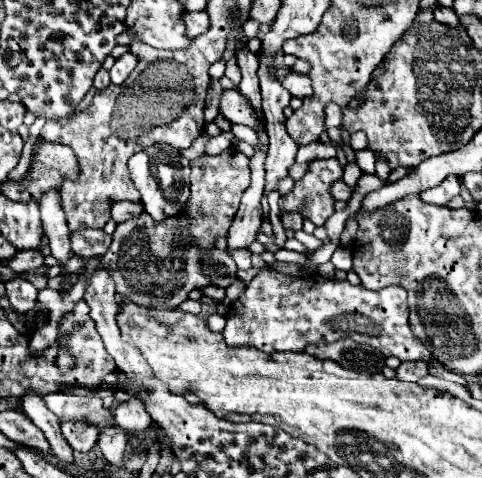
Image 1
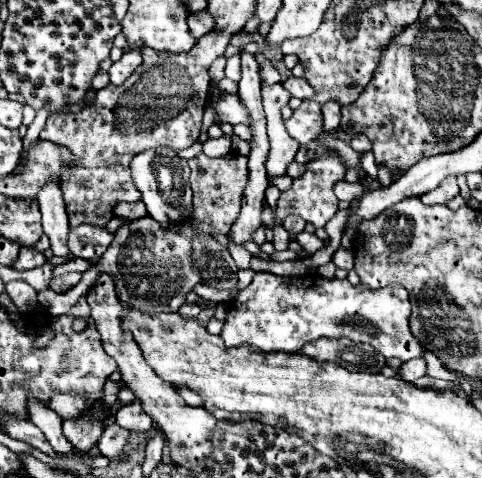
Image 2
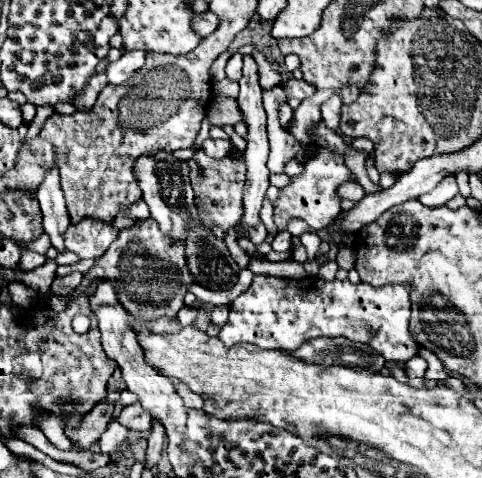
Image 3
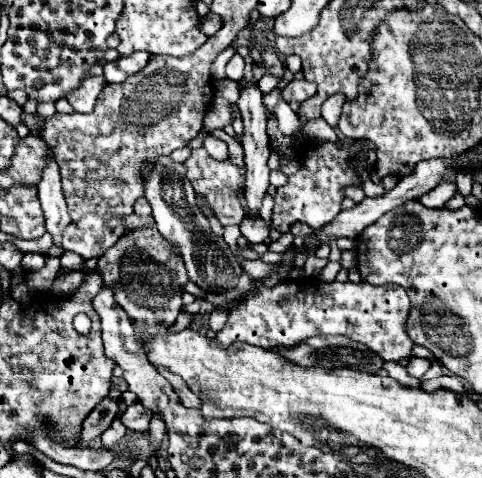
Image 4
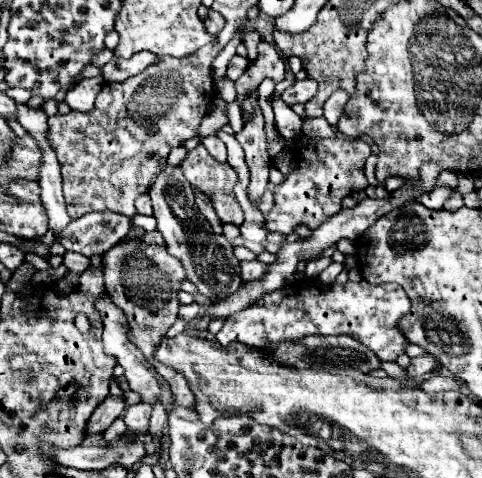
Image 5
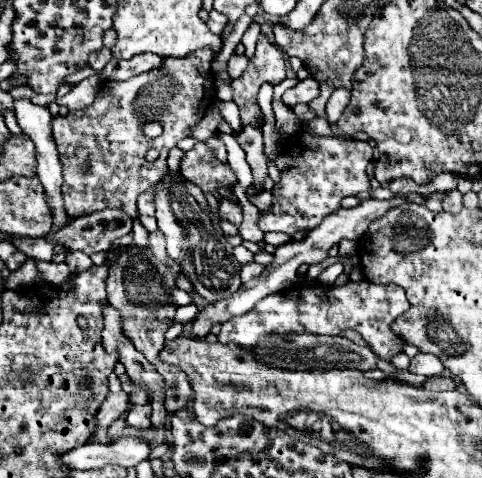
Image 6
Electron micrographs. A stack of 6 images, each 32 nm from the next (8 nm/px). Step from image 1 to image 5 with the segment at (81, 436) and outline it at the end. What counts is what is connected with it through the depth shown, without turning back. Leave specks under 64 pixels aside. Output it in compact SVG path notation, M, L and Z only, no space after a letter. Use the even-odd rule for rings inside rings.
M108 396L90 416L88 424L86 424L86 438L92 438L96 434L102 434L118 416L122 416L126 404L124 404L124 396Z

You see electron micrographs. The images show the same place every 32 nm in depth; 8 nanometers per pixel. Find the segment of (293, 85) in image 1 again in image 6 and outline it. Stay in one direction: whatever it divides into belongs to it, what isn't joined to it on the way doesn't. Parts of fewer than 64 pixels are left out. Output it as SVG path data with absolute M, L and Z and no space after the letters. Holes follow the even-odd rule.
M308 76L306 80L300 80L294 88L286 90L282 96L282 102L286 106L294 106L298 102L306 104L306 102L314 100L316 96L318 96L318 84L316 84L316 80L312 80L312 76Z

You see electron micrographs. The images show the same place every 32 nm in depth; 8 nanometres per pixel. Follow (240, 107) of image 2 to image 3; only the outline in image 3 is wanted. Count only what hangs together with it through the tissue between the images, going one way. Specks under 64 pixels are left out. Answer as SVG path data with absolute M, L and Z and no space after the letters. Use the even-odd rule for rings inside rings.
M224 98L220 102L214 102L212 112L210 112L210 124L214 126L224 126L224 124L238 124L244 122L244 112L240 112L240 106L234 98Z

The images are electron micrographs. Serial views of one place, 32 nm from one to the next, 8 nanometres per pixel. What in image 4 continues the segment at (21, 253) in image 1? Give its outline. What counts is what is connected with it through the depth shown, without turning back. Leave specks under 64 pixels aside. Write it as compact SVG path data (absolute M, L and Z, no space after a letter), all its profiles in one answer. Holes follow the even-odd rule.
M27 252L22 257L21 267L27 271L38 270L45 265L45 259L45 255Z

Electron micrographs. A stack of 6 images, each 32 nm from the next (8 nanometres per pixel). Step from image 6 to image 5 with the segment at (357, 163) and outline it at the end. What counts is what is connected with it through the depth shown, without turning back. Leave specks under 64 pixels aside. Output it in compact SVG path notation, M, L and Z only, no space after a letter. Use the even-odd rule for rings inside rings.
M298 136L298 158L296 170L290 172L284 184L274 190L274 208L266 216L264 226L280 234L292 234L296 226L306 224L308 228L318 228L324 220L330 220L342 210L340 202L350 190L364 190L368 186L364 176L364 164L370 156L370 146L364 140L312 140Z

